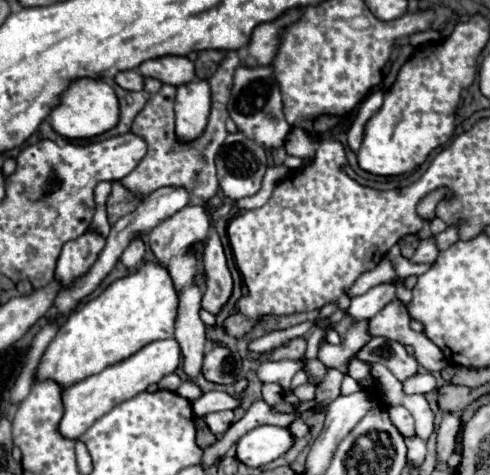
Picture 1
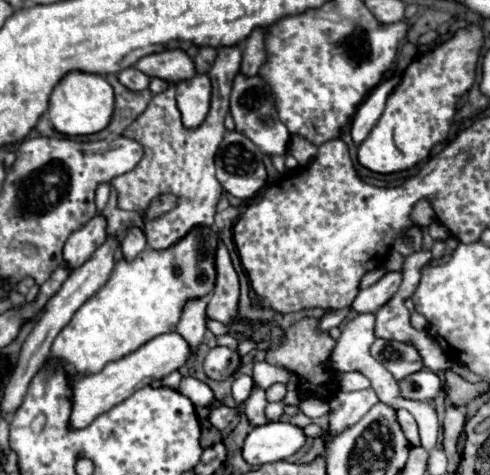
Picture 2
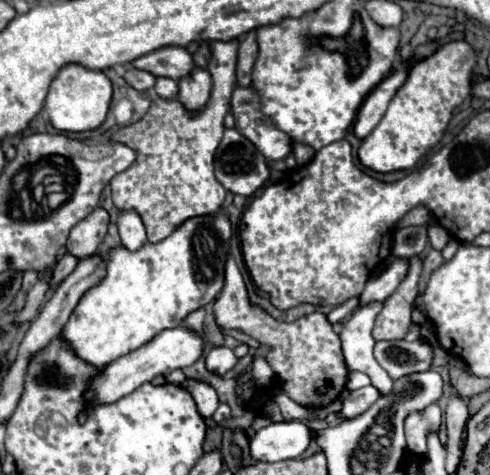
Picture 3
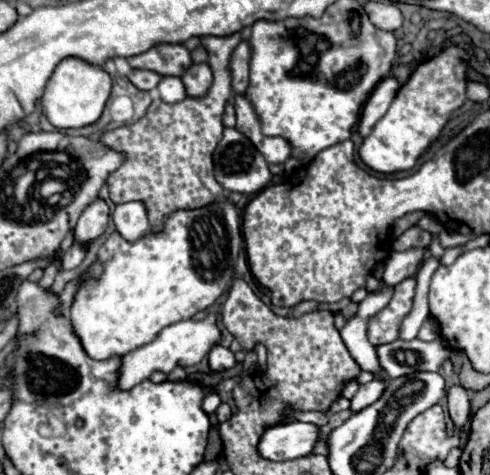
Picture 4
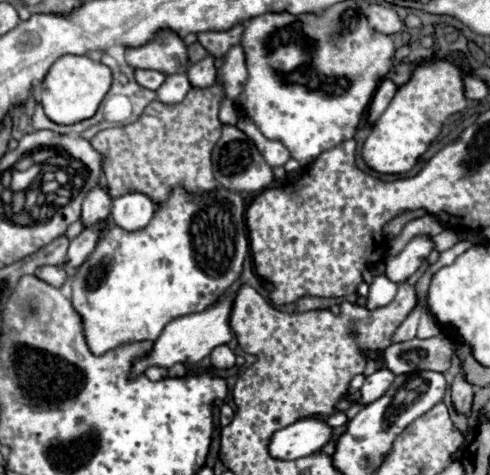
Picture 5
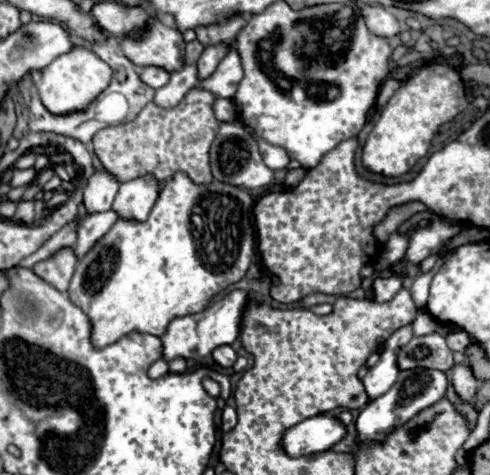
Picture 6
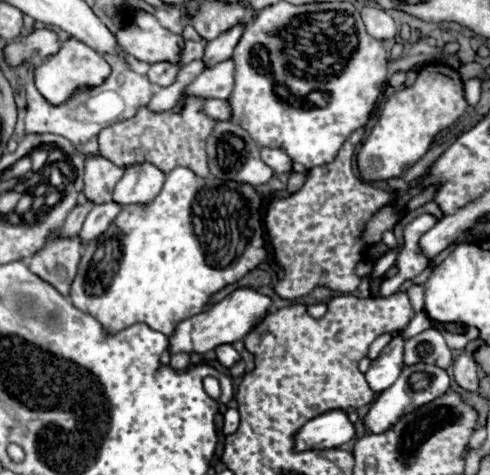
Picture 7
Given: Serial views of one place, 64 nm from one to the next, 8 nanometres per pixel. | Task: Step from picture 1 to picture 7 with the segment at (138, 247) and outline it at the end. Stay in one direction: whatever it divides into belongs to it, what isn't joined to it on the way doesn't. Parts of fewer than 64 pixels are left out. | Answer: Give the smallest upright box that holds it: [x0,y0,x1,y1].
[114,164,166,206]

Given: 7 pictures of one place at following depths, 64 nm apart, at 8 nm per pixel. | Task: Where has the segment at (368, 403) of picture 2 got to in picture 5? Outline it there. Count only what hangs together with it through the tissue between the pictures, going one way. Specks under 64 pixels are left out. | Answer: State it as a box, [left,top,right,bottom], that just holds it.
[358,368,394,406]

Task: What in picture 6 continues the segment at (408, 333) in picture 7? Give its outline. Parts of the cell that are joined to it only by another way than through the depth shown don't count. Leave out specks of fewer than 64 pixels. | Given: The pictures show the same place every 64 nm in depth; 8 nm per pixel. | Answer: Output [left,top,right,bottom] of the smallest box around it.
[412,310,440,336]

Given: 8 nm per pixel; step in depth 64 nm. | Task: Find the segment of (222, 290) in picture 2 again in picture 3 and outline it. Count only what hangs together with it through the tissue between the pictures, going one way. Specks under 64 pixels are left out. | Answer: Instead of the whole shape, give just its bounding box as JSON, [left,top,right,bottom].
[214,258,348,406]

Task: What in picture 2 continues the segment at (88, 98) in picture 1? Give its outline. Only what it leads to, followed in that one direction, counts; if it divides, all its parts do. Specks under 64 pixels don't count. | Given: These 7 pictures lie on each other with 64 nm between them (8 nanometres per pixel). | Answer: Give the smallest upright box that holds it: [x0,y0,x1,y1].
[48,72,114,136]

